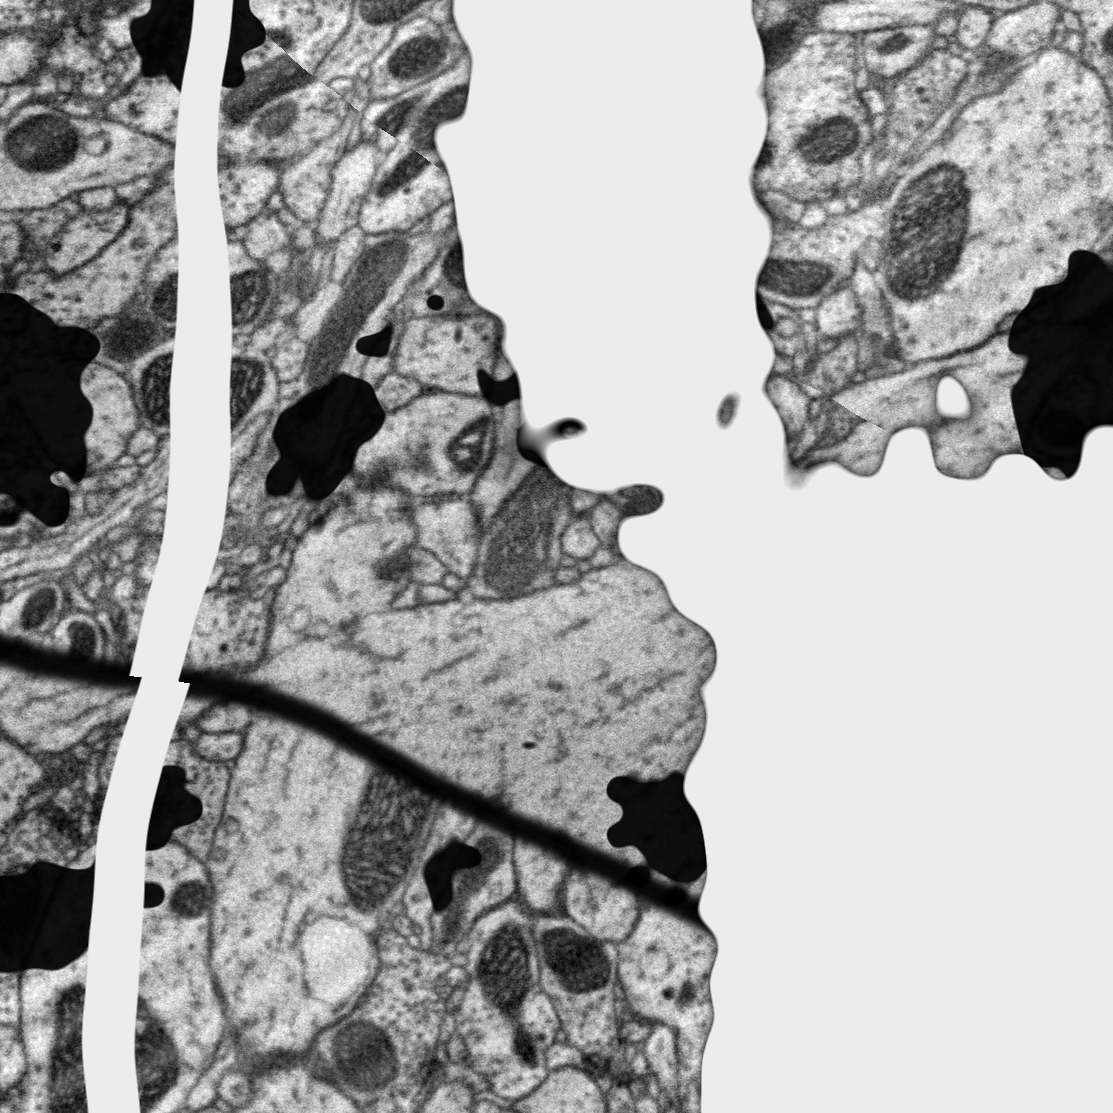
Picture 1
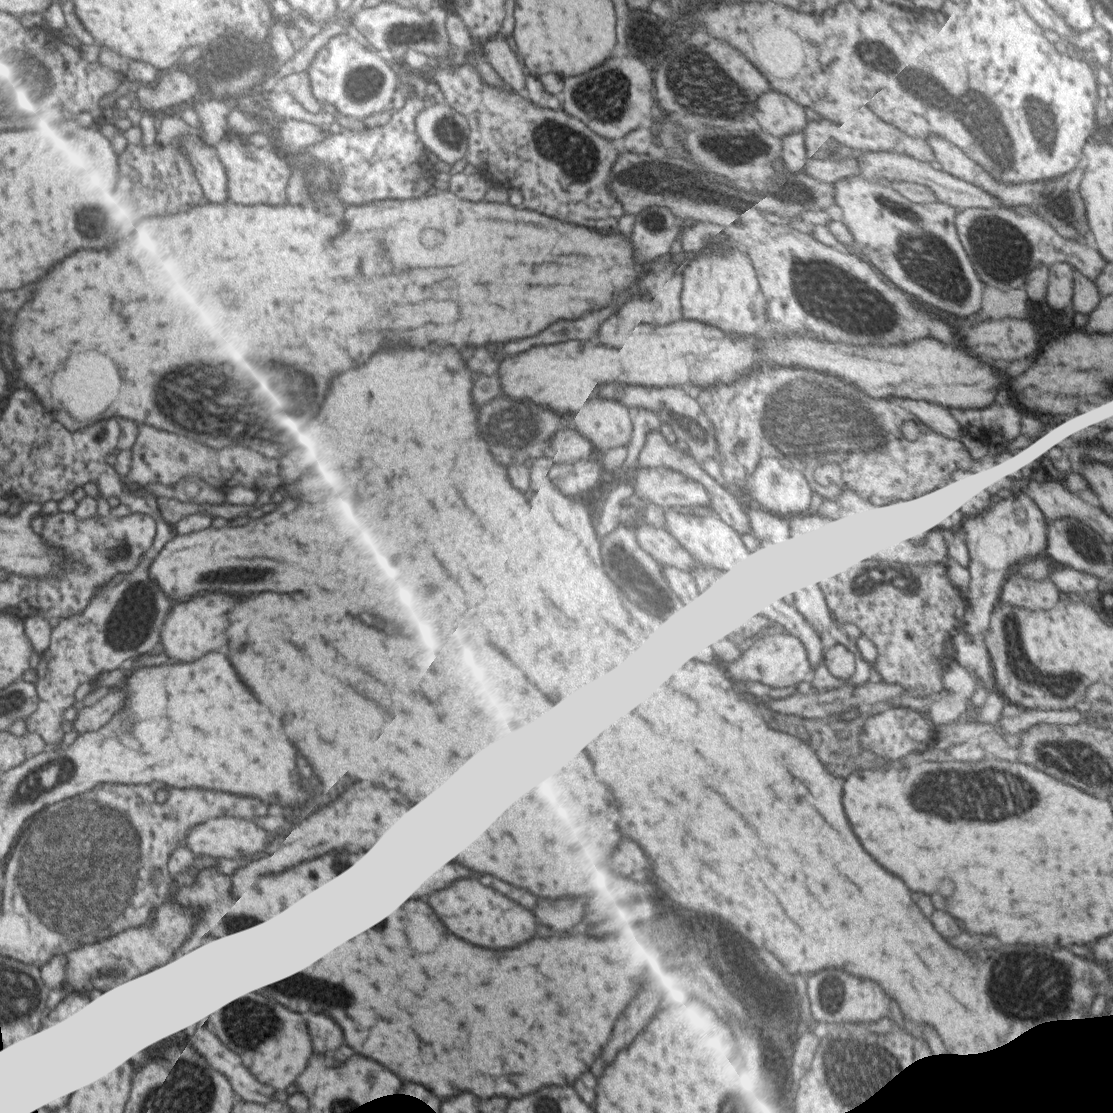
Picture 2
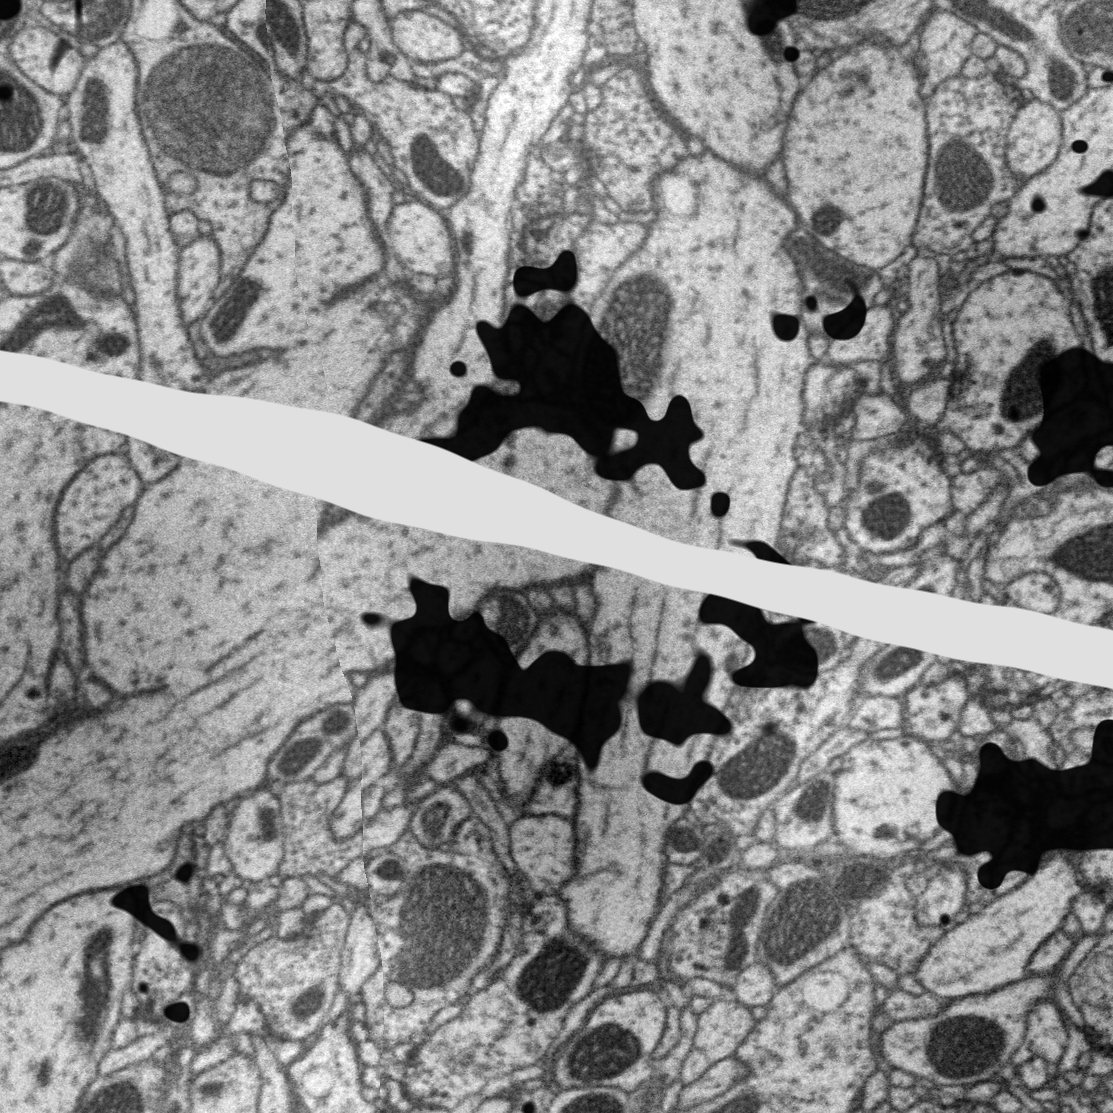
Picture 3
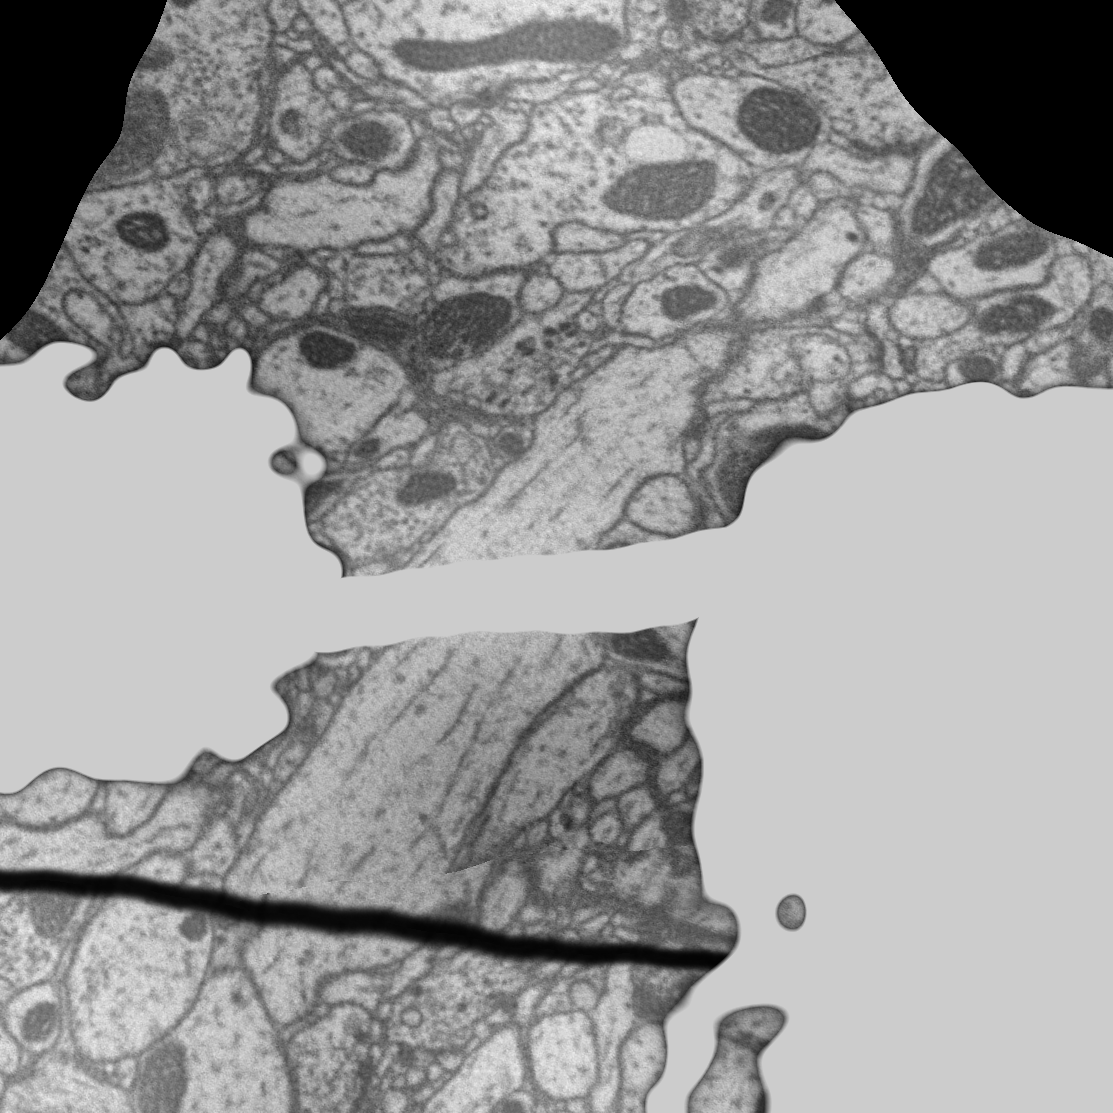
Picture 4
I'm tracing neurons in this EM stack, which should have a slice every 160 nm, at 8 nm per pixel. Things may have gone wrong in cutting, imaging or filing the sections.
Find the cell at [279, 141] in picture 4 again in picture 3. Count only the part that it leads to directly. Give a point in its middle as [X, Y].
[1047, 1038]

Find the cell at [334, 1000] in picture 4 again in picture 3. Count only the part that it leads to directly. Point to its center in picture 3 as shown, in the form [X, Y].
[603, 248]

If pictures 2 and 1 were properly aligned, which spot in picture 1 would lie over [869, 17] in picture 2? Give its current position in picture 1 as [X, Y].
[156, 117]

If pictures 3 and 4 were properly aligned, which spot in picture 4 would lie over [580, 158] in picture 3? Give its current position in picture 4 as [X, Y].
[377, 1084]

